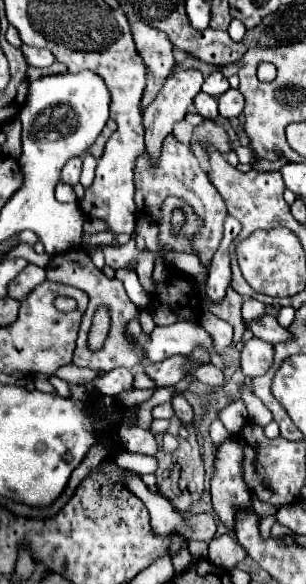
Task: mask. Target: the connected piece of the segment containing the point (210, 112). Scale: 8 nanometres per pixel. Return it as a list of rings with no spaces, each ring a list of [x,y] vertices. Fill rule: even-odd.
[[[203,91],[193,99],[193,105],[195,105],[197,113],[203,115],[205,119],[215,119],[215,117],[219,115],[219,111],[217,111],[217,101],[215,101],[213,97],[209,97],[207,93],[203,93]]]

